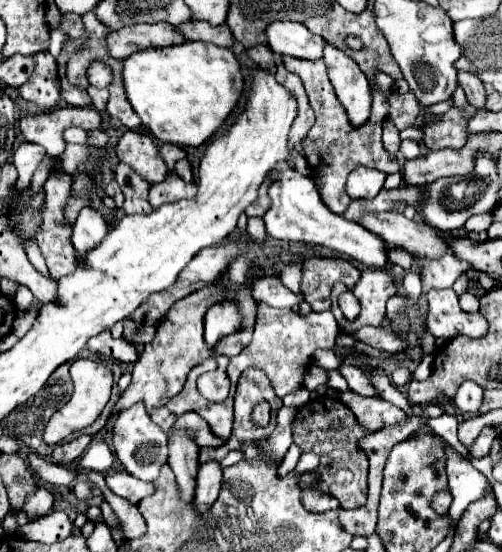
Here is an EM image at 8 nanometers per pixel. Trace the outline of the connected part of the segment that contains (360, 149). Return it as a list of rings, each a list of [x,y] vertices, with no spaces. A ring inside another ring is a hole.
[[[284,56],[284,64],[288,70],[296,72],[302,82],[304,82],[304,88],[306,88],[306,94],[310,98],[310,106],[316,114],[316,124],[310,132],[310,136],[314,138],[306,138],[304,140],[304,150],[306,150],[306,158],[308,162],[312,164],[312,168],[322,168],[324,166],[324,172],[314,172],[316,174],[316,180],[320,182],[322,186],[322,198],[326,202],[326,206],[336,212],[336,214],[344,214],[344,210],[347,209],[351,198],[344,194],[344,184],[346,184],[346,178],[348,174],[356,168],[356,166],[368,166],[368,168],[376,168],[384,174],[394,174],[398,172],[400,168],[390,168],[390,154],[386,152],[384,144],[382,144],[382,122],[386,120],[388,116],[388,94],[392,92],[392,78],[384,72],[376,72],[376,86],[372,90],[374,94],[374,102],[372,102],[372,114],[370,114],[370,120],[360,126],[360,128],[354,128],[350,126],[346,114],[344,114],[344,108],[342,104],[338,102],[334,90],[332,90],[332,84],[328,80],[328,72],[326,72],[326,64],[322,60],[316,60],[316,62],[310,62],[310,60],[298,60],[298,58],[288,58]]]

